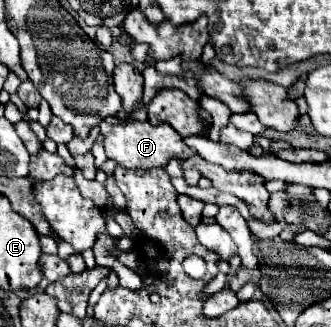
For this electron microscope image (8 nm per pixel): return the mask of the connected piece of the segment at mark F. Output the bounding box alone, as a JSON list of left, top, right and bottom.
[100,120,196,170]

